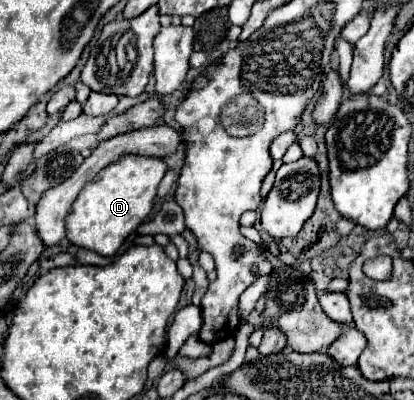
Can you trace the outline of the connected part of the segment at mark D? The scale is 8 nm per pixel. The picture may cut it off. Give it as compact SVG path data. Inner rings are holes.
M136 154L122 156L120 160L108 164L90 184L86 184L86 188L76 198L68 216L66 238L80 248L88 248L102 256L112 256L150 214L158 184L166 170L168 166L162 158Z

